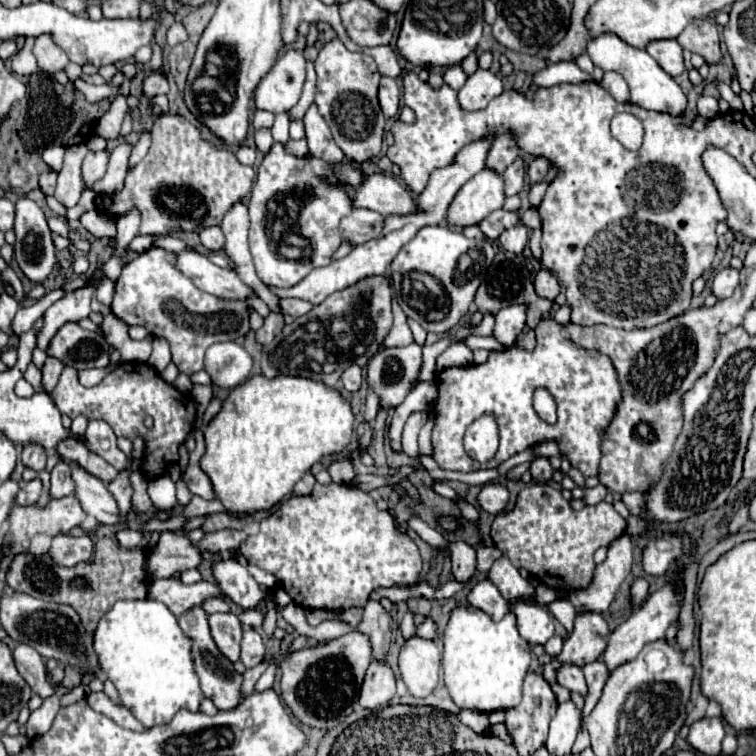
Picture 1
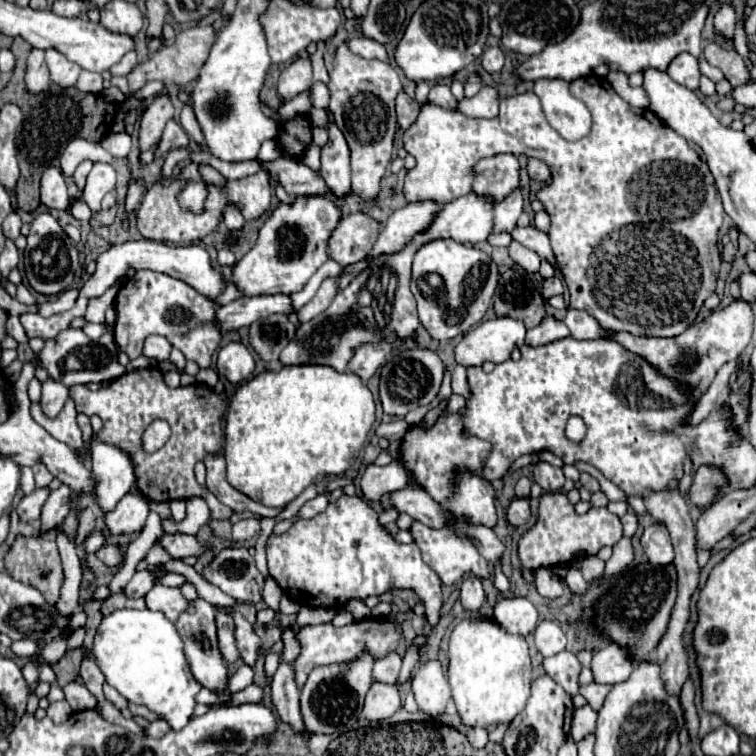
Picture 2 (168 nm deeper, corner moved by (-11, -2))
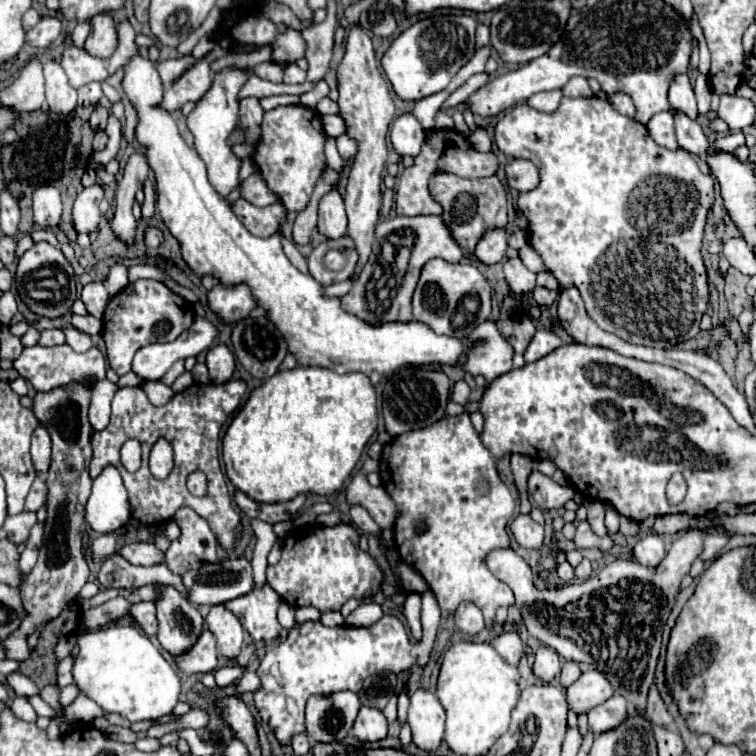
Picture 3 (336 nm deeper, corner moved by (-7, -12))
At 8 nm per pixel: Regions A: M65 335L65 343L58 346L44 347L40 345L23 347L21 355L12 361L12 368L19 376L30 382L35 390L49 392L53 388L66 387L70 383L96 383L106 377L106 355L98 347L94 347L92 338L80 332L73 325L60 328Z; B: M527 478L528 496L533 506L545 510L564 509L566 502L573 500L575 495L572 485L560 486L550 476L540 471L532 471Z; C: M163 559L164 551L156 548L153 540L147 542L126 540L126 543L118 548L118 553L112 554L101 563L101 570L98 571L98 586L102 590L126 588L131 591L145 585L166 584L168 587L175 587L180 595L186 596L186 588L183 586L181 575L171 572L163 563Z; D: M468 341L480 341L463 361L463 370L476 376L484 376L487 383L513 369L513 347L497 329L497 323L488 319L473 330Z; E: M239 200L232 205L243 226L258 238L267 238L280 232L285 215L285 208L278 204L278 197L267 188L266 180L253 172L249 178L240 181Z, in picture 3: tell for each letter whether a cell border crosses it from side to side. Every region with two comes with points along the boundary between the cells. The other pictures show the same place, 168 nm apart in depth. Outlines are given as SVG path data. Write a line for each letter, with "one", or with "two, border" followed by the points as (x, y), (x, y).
A: two, border (65, 343), (77, 352), (86, 351), (93, 347)
B: one
C: two, border (118, 554), (133, 564), (147, 566), (154, 563), (162, 563)
D: one
E: two, border (240, 197), (258, 206), (277, 203)

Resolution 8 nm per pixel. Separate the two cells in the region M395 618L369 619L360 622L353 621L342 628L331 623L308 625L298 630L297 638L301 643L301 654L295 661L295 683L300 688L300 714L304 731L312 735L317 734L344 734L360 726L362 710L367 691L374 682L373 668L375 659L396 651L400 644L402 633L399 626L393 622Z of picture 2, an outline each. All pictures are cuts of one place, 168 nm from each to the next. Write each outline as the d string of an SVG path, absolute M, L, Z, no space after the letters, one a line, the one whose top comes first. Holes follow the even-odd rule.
M370 617L360 622L353 621L342 628L335 628L331 623L302 627L297 634L302 647L301 654L295 661L297 686L301 688L305 684L315 666L349 662L355 660L363 651L368 651L376 659L386 656L391 651L396 651L402 633L399 633L399 626L393 622L394 619L393 617L389 619Z
M363 651L355 660L315 666L300 688L300 714L304 731L312 735L344 734L360 726L367 691L374 682L375 659Z

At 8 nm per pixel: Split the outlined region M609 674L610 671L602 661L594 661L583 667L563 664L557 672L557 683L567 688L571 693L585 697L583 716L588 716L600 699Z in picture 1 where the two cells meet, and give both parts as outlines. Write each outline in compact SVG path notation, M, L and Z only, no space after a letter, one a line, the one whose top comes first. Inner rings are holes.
M594 661L583 666L583 673L588 686L588 694L585 696L585 706L583 708L583 716L588 716L592 712L600 695L610 671L602 663L602 661Z
M563 664L557 672L557 683L567 688L571 693L577 693L583 697L588 694L588 686L583 673L583 667Z

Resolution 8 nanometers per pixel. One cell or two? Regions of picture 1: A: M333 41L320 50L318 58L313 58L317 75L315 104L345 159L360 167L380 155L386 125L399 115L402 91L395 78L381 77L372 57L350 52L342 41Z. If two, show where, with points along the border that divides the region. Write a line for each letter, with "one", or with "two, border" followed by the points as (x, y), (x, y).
A: two, border (381, 77), (377, 97), (381, 112), (388, 121)

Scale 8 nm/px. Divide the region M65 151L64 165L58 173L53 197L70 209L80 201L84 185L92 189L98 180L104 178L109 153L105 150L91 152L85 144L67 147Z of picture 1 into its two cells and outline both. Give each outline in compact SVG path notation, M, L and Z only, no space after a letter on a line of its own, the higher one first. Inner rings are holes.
M85 144L67 147L65 150L62 170L57 176L57 186L53 197L59 200L65 208L70 209L80 201L84 183L81 176L82 161L89 151Z
M101 150L101 152L88 151L86 153L81 165L81 176L87 188L92 189L92 186L98 180L104 178L108 167L108 159L109 153L105 150Z

